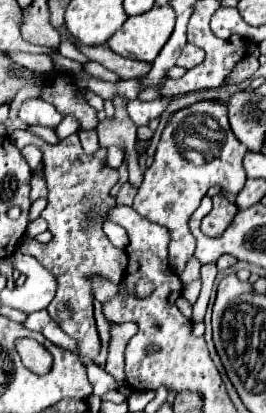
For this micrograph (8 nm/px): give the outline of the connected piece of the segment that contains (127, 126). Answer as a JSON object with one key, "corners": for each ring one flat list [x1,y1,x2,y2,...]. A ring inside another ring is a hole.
{"corners":[[114,95,114,117,112,119,105,118,100,121,96,132,98,134,99,144,101,147,118,145,124,149,126,157,128,157,128,171,130,171,130,185,132,187,140,187,144,173,138,167,138,153,134,151,134,143,136,143,136,125,130,121,128,113,126,113,126,105,128,99,122,95]]}

